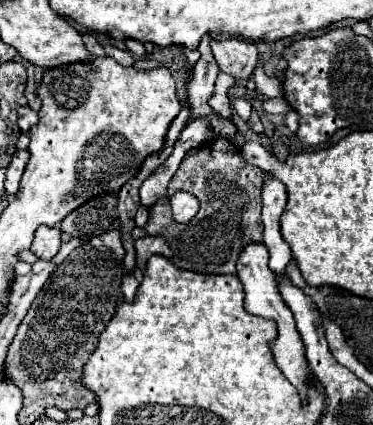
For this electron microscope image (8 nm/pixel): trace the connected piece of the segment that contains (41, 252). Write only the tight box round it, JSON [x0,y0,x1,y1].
[32,226,60,260]

